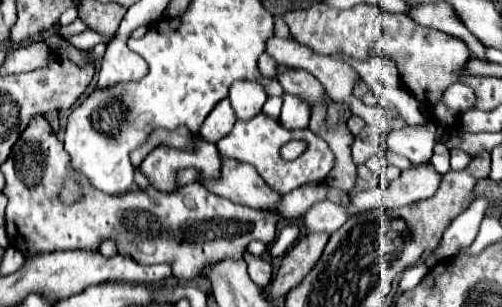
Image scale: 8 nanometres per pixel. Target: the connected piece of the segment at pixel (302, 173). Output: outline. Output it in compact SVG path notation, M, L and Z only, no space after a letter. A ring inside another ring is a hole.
M264 113L256 115L254 119L250 119L248 123L238 123L234 125L234 129L216 143L220 155L228 157L228 159L236 159L242 163L250 163L256 167L256 171L260 173L260 177L278 193L286 195L292 189L306 185L306 183L314 183L314 181L324 181L326 175L330 173L332 165L334 165L334 155L330 151L330 147L326 147L326 141L316 137L310 129L296 129L296 131L288 131L280 125L280 121L268 119ZM288 141L306 141L306 151L294 159L294 161L284 161L280 157L280 147L286 145Z

